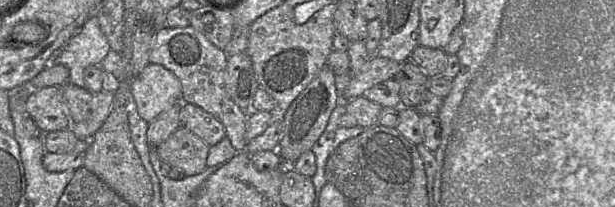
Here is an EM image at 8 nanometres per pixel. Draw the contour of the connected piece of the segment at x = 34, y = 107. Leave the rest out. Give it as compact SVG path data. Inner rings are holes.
M44 87L30 95L26 110L42 132L64 130L70 125L60 87Z

